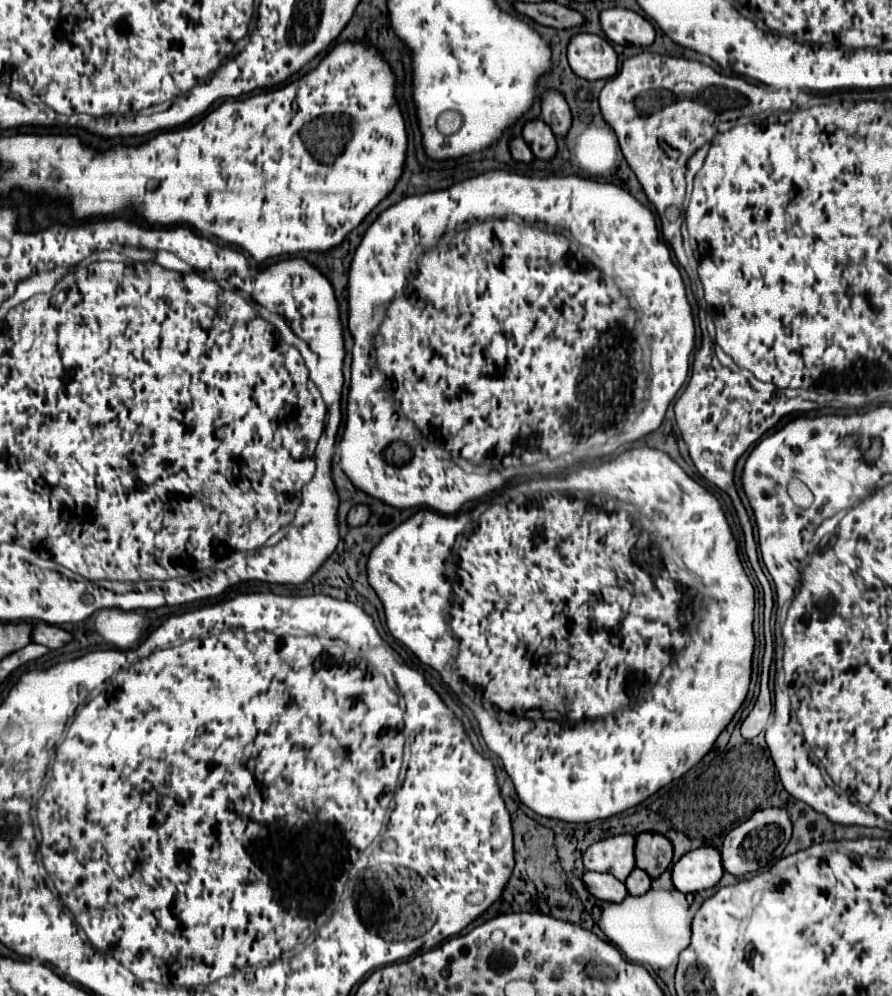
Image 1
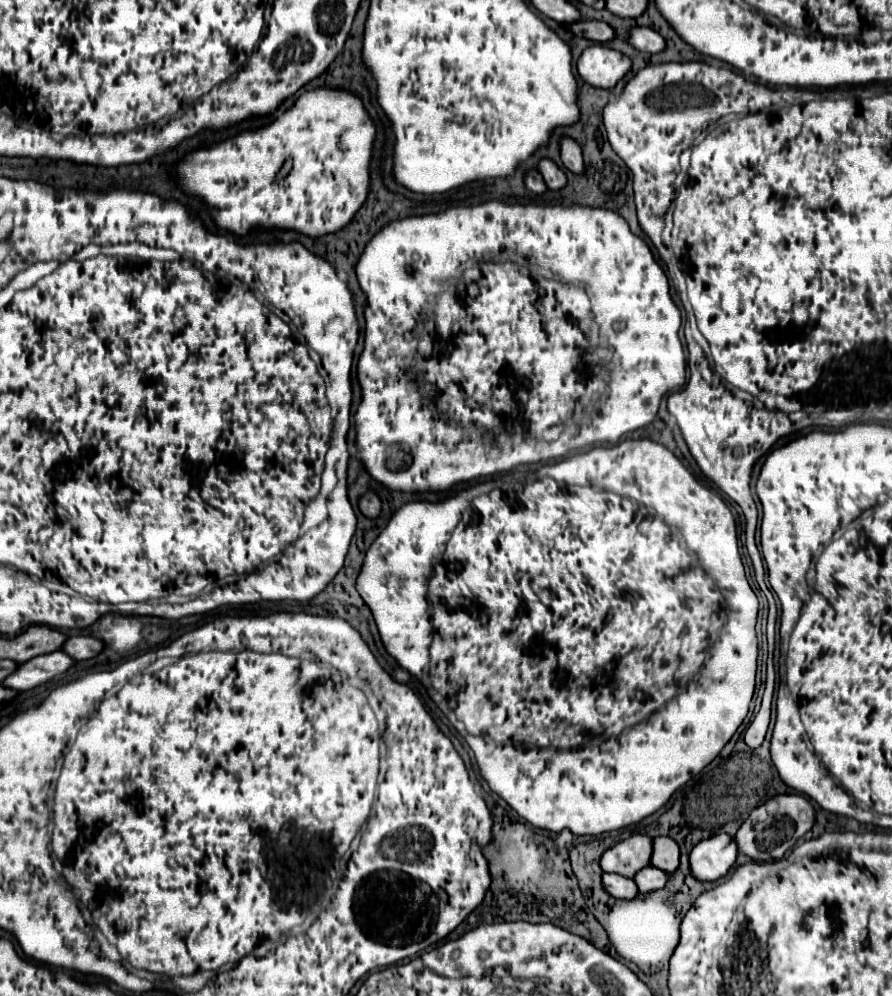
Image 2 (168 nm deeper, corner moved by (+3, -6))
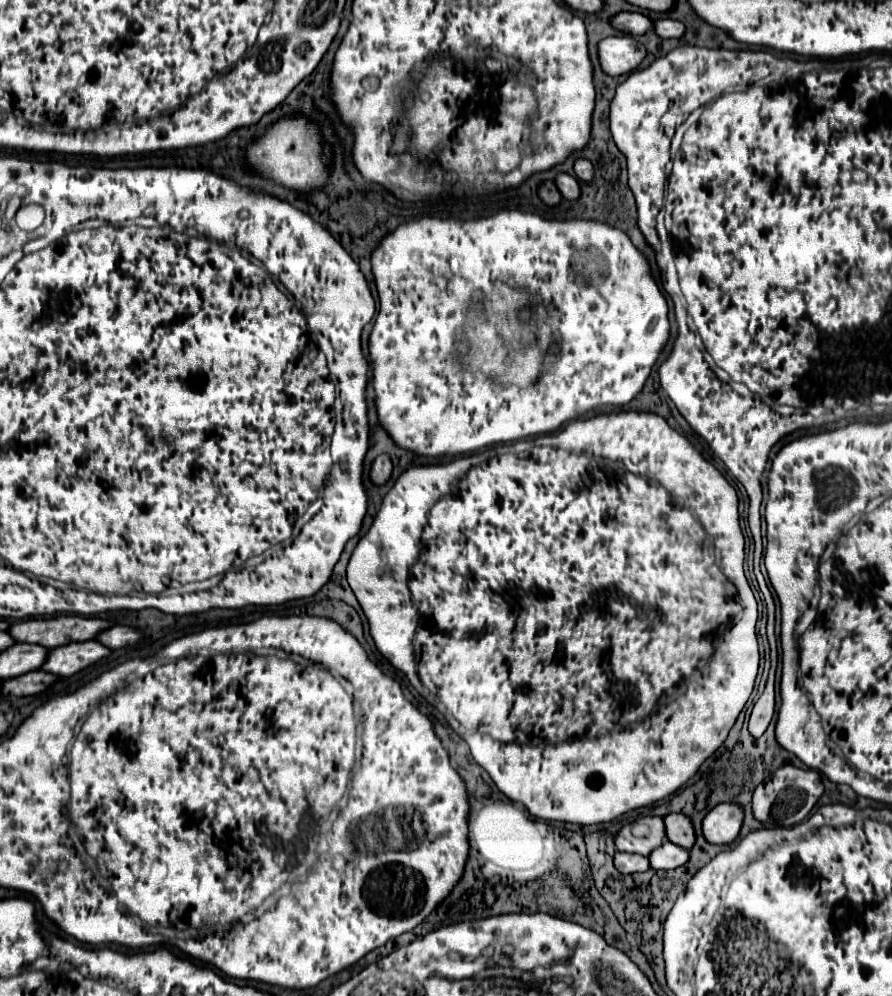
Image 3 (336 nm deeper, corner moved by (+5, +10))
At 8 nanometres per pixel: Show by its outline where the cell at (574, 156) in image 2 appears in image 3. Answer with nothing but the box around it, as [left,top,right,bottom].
[574,158,594,182]

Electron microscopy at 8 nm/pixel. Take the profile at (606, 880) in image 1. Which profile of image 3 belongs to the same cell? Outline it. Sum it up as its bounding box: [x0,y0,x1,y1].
[614,852,650,874]

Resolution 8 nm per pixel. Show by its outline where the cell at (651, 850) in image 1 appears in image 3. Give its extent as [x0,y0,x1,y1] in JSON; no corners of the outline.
[664,814,694,850]

